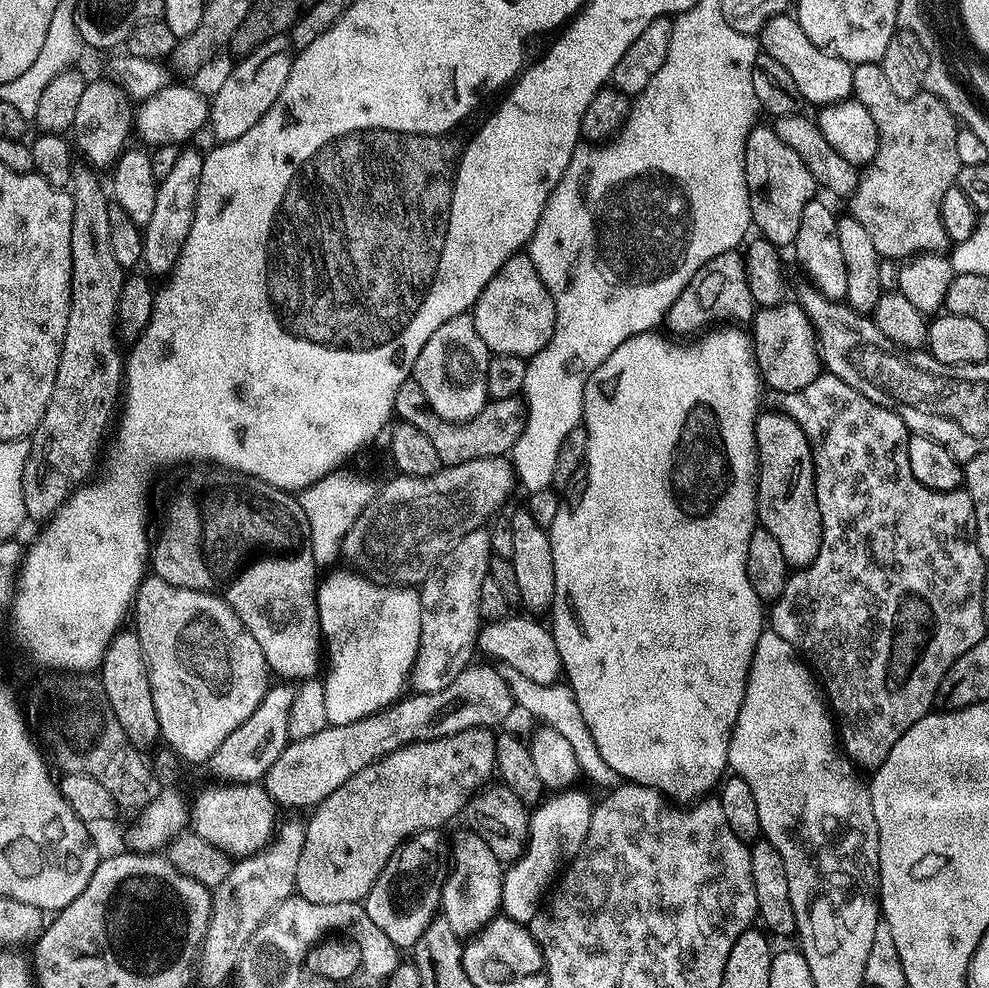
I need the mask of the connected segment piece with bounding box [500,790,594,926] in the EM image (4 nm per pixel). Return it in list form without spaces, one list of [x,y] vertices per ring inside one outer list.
[[[557,791],[549,795],[552,796],[549,800],[541,799],[531,809],[528,817],[528,845],[525,846],[524,852],[517,860],[507,865],[500,894],[503,915],[513,920],[515,924],[526,926],[536,917],[558,873],[571,864],[586,842],[594,800],[591,800],[584,792],[572,791]]]

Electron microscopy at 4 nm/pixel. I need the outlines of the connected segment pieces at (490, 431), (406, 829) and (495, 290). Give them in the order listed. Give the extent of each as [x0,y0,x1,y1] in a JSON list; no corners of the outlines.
[[394,378,526,466],[296,728,496,904],[470,254,556,358]]

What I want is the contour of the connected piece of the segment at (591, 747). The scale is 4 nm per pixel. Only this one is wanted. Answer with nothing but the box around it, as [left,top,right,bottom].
[495,663,619,790]

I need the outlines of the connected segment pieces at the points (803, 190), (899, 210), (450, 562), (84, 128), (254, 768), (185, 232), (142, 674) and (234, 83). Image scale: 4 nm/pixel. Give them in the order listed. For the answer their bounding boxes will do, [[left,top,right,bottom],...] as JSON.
[[743,124,817,247],[850,64,961,258],[410,527,494,692],[70,78,134,169],[210,682,295,784],[143,146,205,277],[98,630,160,750],[208,35,294,142]]

